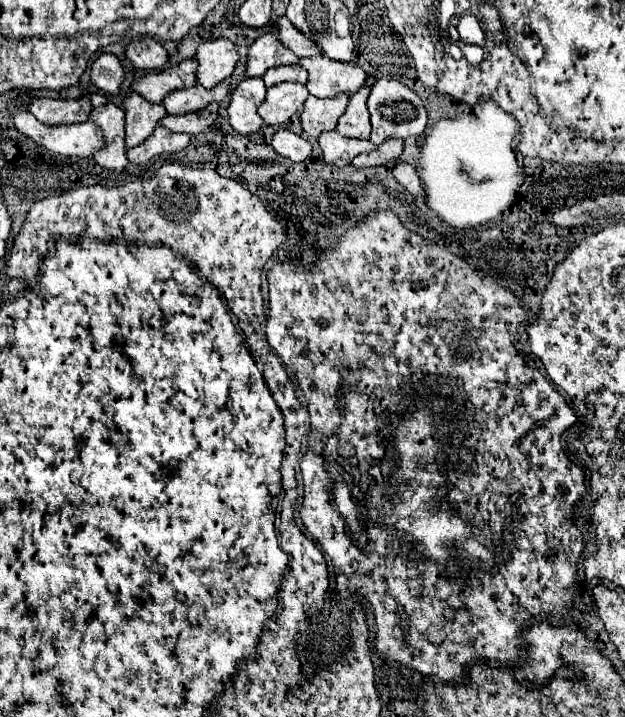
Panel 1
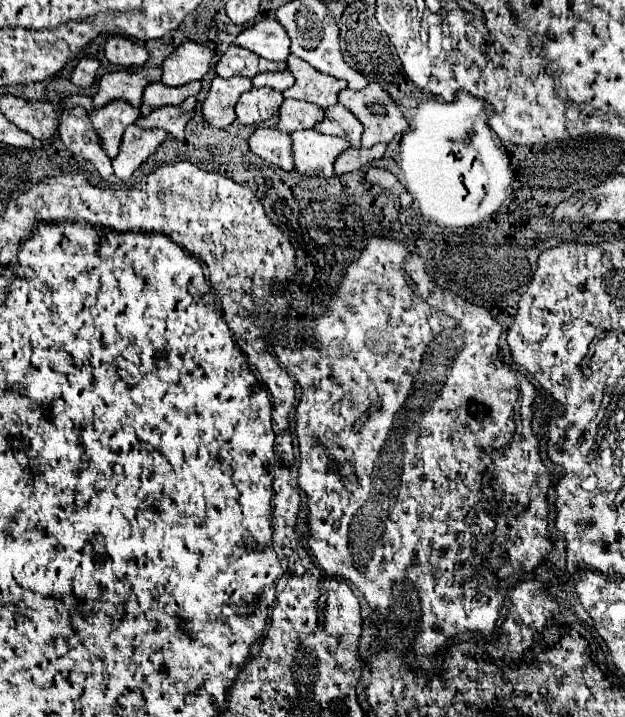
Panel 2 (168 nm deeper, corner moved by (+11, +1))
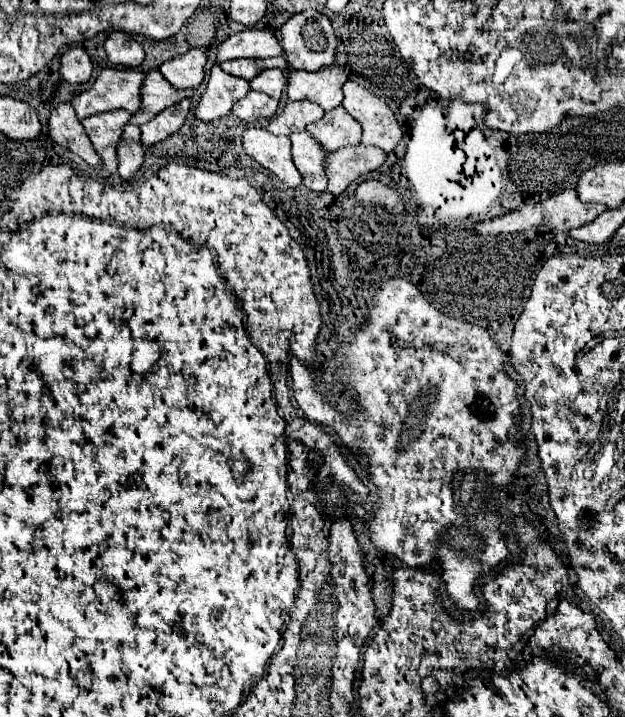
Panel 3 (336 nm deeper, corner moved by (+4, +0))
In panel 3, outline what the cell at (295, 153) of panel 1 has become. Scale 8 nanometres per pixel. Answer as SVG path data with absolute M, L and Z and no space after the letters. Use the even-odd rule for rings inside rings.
M246 129L242 133L244 151L270 173L274 173L288 187L300 187L300 173L292 163L290 139L276 137L266 129Z

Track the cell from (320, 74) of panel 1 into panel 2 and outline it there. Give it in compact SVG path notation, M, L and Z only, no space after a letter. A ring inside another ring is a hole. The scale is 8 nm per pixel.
M293 54L287 58L287 64L297 82L293 84L293 88L283 92L285 98L305 100L305 102L313 102L317 106L327 108L327 106L337 104L339 92L347 88L345 80L323 74Z

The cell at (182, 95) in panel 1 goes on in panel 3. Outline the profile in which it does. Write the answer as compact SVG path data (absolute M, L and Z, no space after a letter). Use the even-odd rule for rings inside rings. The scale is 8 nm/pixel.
M148 71L146 77L144 77L144 81L142 81L140 97L142 97L142 105L140 105L138 113L134 113L130 117L130 121L136 123L136 125L148 123L162 109L166 109L170 105L176 105L180 99L192 97L192 93L172 89L172 85L168 85L164 81L164 77L162 77L160 71Z

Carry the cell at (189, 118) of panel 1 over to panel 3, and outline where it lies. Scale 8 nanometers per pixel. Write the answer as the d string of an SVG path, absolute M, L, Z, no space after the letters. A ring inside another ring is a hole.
M182 99L180 103L160 111L152 121L148 121L140 127L142 129L142 137L140 137L142 145L150 147L150 145L166 139L174 131L178 131L182 127L182 123L186 121L188 111L190 111L190 101L188 99Z

